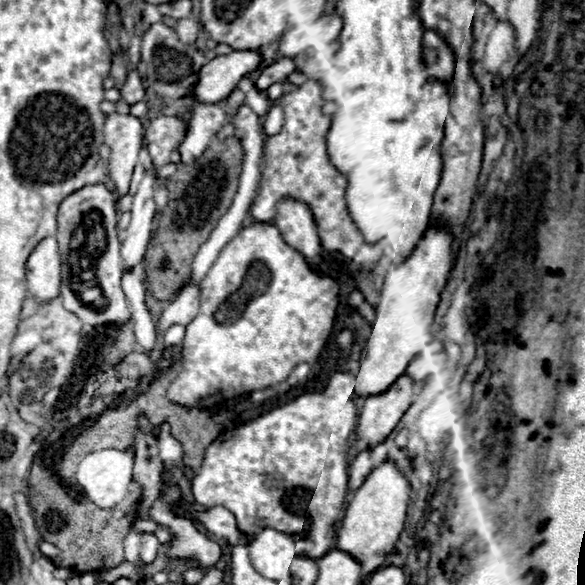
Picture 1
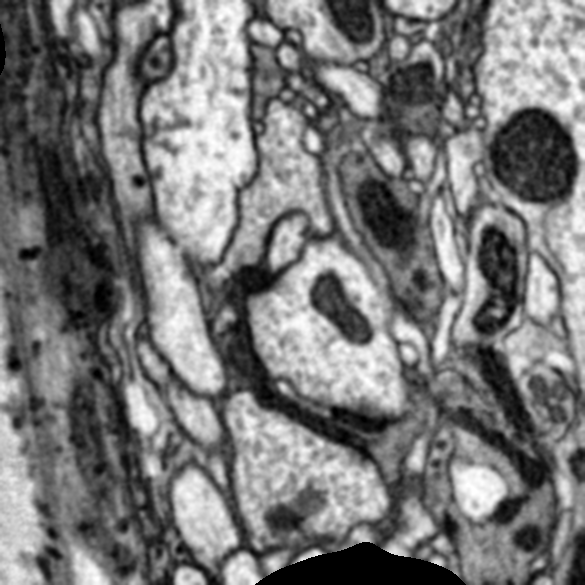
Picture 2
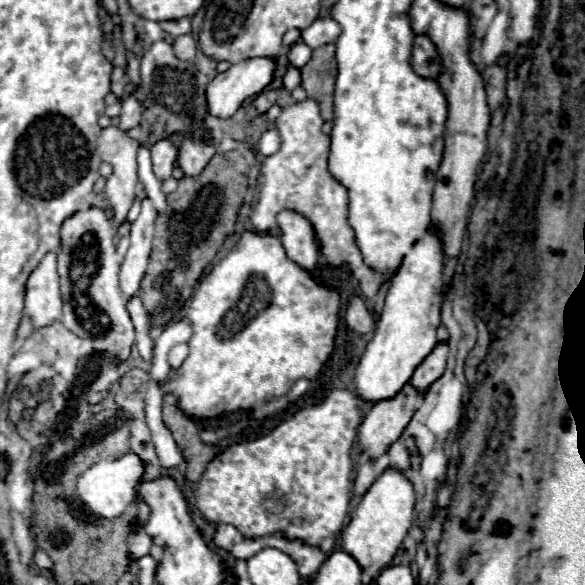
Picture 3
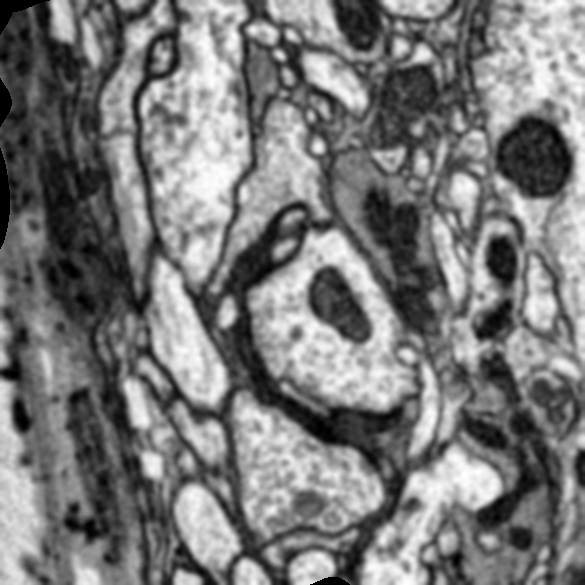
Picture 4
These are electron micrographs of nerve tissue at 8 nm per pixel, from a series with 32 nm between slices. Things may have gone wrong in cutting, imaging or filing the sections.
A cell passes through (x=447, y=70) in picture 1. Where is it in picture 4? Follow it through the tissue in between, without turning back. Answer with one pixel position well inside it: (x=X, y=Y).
(x=163, y=54)

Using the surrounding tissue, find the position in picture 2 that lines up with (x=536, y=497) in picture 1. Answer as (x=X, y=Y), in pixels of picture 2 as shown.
(x=48, y=480)

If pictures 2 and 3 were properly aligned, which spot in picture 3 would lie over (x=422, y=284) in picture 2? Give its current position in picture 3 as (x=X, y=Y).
(x=162, y=284)

